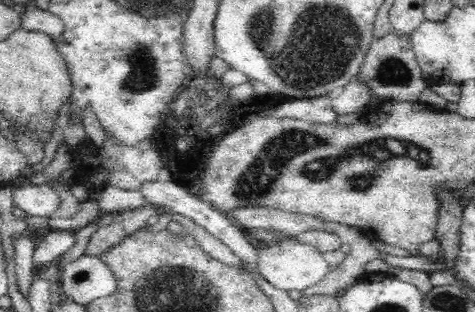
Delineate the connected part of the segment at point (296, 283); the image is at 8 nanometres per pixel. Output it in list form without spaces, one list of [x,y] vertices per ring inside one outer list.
[[[293,237],[275,238],[274,241],[265,242],[258,248],[259,269],[267,277],[267,280],[277,288],[292,291],[304,291],[308,286],[321,280],[329,271],[330,266],[319,247],[313,243],[302,243]]]

